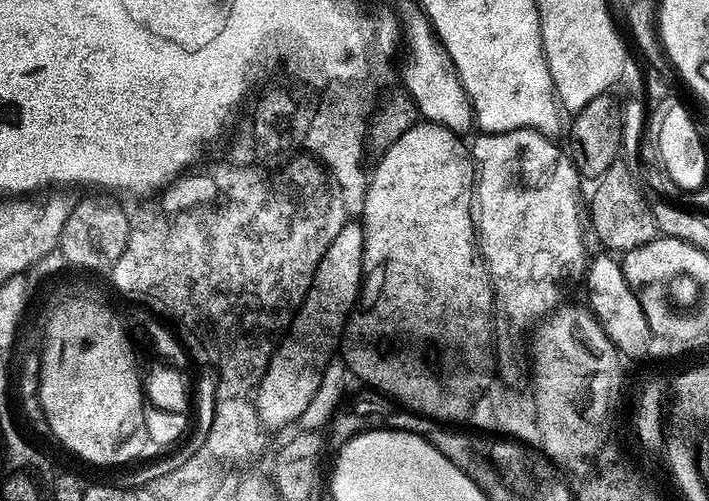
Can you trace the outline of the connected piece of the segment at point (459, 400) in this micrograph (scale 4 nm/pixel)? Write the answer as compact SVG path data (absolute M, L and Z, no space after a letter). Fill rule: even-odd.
M416 122L394 143L379 153L380 161L376 164L376 173L373 174L372 181L368 184L368 193L364 196L364 217L362 217L365 233L364 279L358 297L359 304L348 317L342 333L342 341L344 340L342 360L348 365L357 381L365 380L370 387L380 391L377 393L391 398L409 412L427 416L433 422L465 419L466 410L471 408L474 397L481 387L480 376L476 371L483 366L487 356L489 359L494 348L492 280L488 277L488 268L480 256L474 235L474 165L469 145L463 144L460 140L463 139L458 138L457 133L451 132L446 126Z

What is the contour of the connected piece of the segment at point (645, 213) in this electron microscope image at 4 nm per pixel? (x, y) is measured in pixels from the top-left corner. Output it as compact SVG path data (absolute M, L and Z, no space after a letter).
M618 158L600 176L595 177L596 189L592 192L592 201L587 201L586 208L592 211L590 228L596 231L596 236L605 244L612 254L623 254L655 240L658 233L652 204L644 197L642 189L636 185L636 176L628 169L624 158Z

